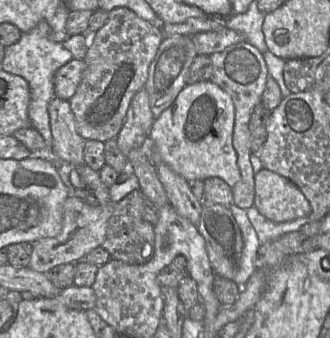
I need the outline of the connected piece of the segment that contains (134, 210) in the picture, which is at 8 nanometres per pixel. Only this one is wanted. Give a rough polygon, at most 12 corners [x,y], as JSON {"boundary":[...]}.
{"boundary":[[135,190],[115,203],[101,246],[111,259],[144,264],[154,226]]}

